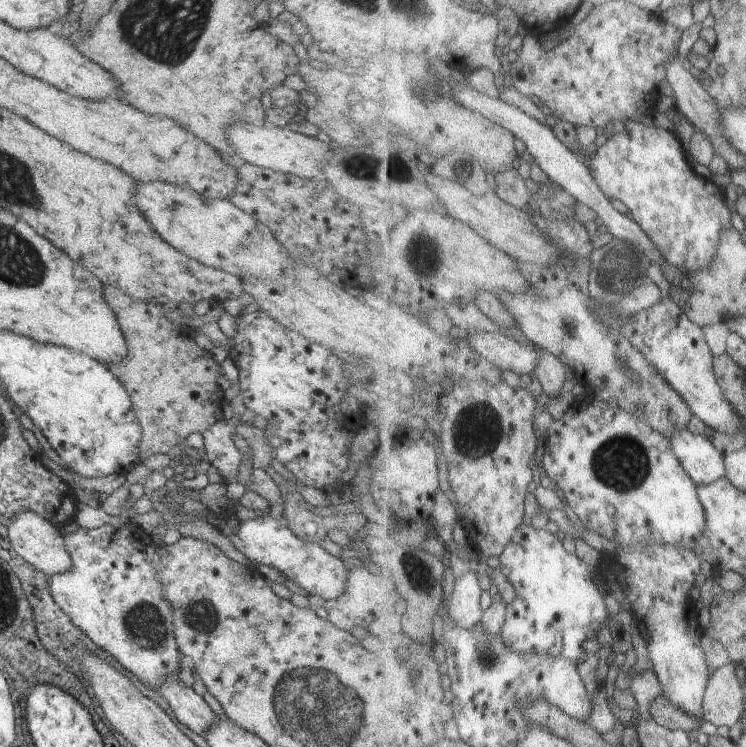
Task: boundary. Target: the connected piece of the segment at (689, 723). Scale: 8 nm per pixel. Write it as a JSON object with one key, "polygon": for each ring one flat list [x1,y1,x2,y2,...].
{"polygon":[[661,694,652,706,652,714,660,724,669,729,699,730,706,720,692,715,685,709,678,707,665,694]]}

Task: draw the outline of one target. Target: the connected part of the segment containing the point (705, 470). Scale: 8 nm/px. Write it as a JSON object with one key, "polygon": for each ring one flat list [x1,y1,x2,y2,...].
{"polygon":[[685,429,680,432,679,435,672,438,672,440,676,455,699,486,710,485,727,477,727,455,722,453,721,450,718,449,718,446,708,436,698,436,698,434,694,434,694,432]]}

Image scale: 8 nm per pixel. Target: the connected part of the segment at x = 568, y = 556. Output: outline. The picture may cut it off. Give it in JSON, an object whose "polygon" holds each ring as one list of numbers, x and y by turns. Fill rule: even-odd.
{"polygon":[[524,524,517,532,513,544,506,548,501,557,501,567,507,579,516,588,516,600,509,604,510,614,501,633,504,642,520,654,550,654,554,658,568,658,576,664,586,662,590,654,586,652,586,640,596,637,600,628,608,628,611,619,610,608,606,604,606,596,596,584,594,575,597,568,590,566,578,554,570,553,565,542,552,534,550,530,538,529,534,524]]}

